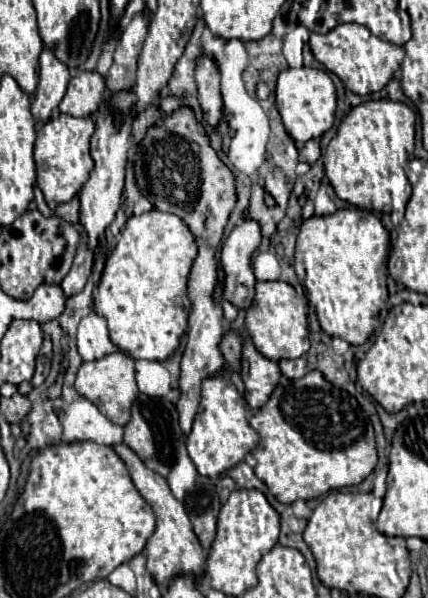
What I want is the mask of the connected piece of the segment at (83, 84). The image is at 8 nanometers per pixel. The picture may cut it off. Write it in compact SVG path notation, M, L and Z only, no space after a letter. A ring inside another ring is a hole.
M80 72L70 80L70 86L58 106L58 112L76 118L88 118L102 102L102 90L104 78L98 72Z

